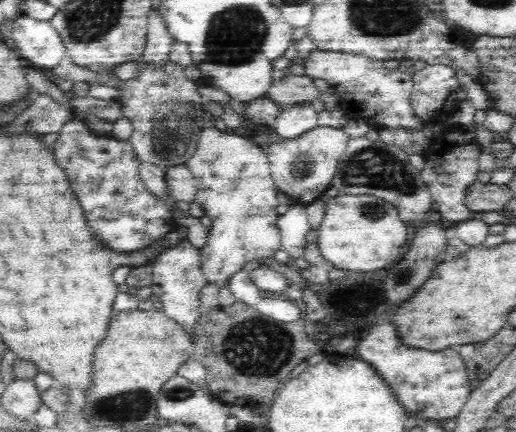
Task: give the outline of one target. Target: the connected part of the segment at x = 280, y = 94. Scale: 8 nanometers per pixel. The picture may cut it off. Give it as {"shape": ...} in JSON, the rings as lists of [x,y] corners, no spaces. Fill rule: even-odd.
{"shape":[[[287,73],[284,77],[274,80],[265,96],[282,110],[294,104],[312,103],[319,98],[319,92],[311,77]]]}

